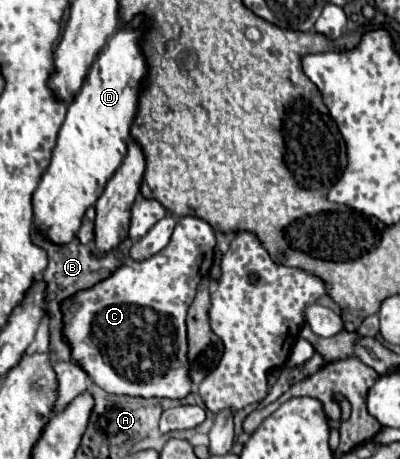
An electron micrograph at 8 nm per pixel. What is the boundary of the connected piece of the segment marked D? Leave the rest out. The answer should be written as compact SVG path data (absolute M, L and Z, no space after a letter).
M136 16L130 24L118 28L106 48L92 62L82 90L68 106L52 160L32 196L34 224L42 228L40 234L52 244L64 246L72 242L84 212L96 204L126 156L130 124L136 116L138 90L146 78L146 60L140 50L140 22L142 16Z

